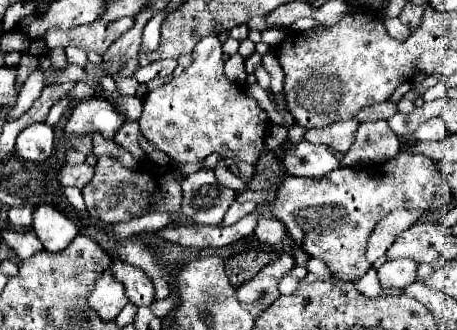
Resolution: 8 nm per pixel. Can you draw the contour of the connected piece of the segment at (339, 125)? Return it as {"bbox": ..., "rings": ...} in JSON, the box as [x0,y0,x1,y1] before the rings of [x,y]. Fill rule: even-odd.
{"bbox":[305,118,357,152],"rings":[[[353,118],[349,120],[341,120],[341,122],[333,122],[325,128],[311,128],[305,130],[305,140],[311,144],[325,144],[337,152],[347,152],[353,144],[353,136],[357,130],[357,122],[353,122]]]}

